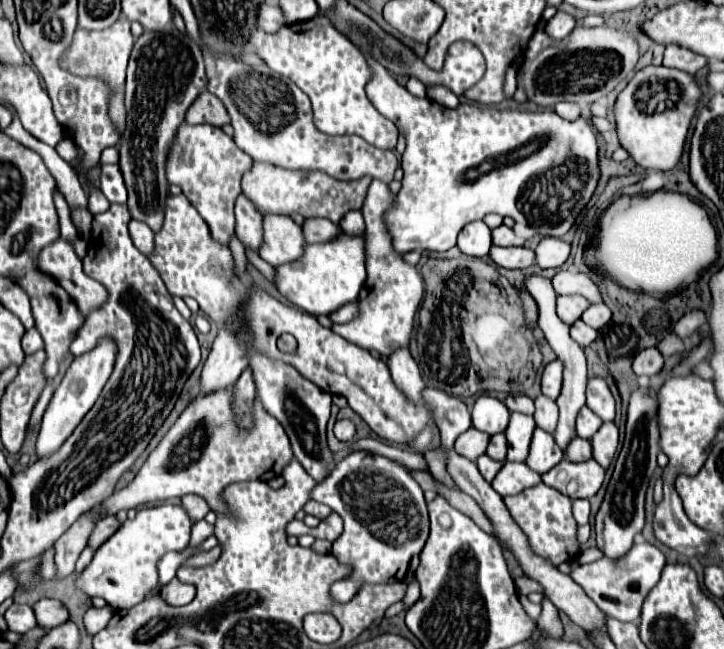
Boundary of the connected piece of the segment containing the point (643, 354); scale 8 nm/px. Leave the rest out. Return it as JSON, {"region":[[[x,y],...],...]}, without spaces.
{"region":[[[657,348],[641,350],[633,360],[633,372],[637,376],[653,376],[659,374],[663,368],[663,356]]]}

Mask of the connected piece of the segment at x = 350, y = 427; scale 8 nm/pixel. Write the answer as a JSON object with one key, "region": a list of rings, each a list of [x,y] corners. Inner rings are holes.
{"region":[[[337,420],[335,426],[333,426],[333,432],[335,432],[335,438],[337,440],[353,440],[355,436],[355,424],[351,420]]]}

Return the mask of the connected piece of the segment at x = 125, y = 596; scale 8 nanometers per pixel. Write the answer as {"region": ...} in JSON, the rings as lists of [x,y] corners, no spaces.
{"region":[[[161,504],[143,508],[133,520],[125,520],[121,528],[97,548],[91,564],[77,576],[77,588],[87,596],[101,596],[111,608],[123,610],[143,602],[145,596],[159,586],[157,560],[169,550],[185,550],[189,546],[193,520],[181,504]]]}

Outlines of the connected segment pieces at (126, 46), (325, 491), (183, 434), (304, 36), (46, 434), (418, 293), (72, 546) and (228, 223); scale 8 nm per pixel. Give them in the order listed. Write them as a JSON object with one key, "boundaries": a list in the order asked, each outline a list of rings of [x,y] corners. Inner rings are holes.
{"boundaries":[[[[121,16],[107,30],[91,32],[91,30],[77,28],[73,34],[73,42],[71,42],[69,50],[65,50],[65,54],[61,56],[61,68],[69,70],[71,74],[77,74],[81,78],[89,76],[89,78],[107,80],[109,88],[123,90],[125,88],[125,68],[127,68],[131,48],[133,48],[133,36],[129,30],[129,20],[125,16]]],[[[361,450],[351,452],[335,464],[325,482],[315,484],[311,500],[327,504],[345,522],[343,534],[333,542],[331,550],[337,560],[351,560],[353,566],[351,576],[333,582],[329,590],[331,598],[339,603],[351,600],[361,582],[401,582],[411,558],[423,550],[429,536],[429,516],[421,486],[405,472],[405,468],[385,456]]],[[[231,388],[219,390],[207,396],[197,396],[171,430],[163,436],[159,446],[143,462],[137,476],[113,496],[105,498],[101,506],[93,506],[91,514],[105,518],[115,516],[119,510],[131,510],[149,502],[161,502],[167,498],[181,498],[185,494],[199,494],[207,500],[211,510],[227,510],[221,502],[221,492],[231,482],[245,480],[271,480],[293,460],[289,438],[283,426],[273,420],[255,400],[253,422],[255,426],[247,432],[237,426],[235,410],[231,406]]],[[[311,18],[309,22],[289,24],[289,26],[283,26],[281,30],[277,30],[277,34],[253,30],[253,34],[249,34],[247,42],[255,48],[257,56],[271,70],[293,80],[309,96],[309,100],[313,104],[313,122],[321,132],[341,134],[341,136],[357,134],[377,148],[385,148],[385,150],[395,148],[397,136],[399,136],[397,126],[391,120],[387,120],[383,114],[379,114],[377,108],[369,102],[369,98],[365,94],[365,82],[369,82],[369,64],[365,62],[365,56],[351,44],[351,40],[347,36],[337,32],[327,18]]],[[[101,338],[101,342],[97,342],[97,346],[91,352],[73,360],[73,364],[69,366],[67,374],[63,376],[61,384],[57,386],[57,390],[45,410],[45,416],[41,422],[41,432],[37,438],[37,456],[39,458],[57,450],[69,438],[69,434],[77,428],[77,422],[81,422],[81,418],[91,410],[91,406],[99,398],[105,382],[109,380],[109,376],[113,372],[115,354],[117,354],[117,344],[113,344],[111,338]]],[[[371,182],[365,202],[361,206],[363,218],[365,218],[365,246],[367,246],[367,264],[369,264],[369,276],[365,286],[361,288],[361,294],[357,296],[359,316],[349,320],[347,324],[333,324],[333,332],[343,336],[347,342],[357,344],[365,350],[373,350],[379,356],[389,356],[393,350],[407,346],[411,340],[411,330],[415,322],[417,308],[423,298],[423,276],[417,266],[409,266],[403,262],[403,258],[393,250],[391,236],[385,228],[383,214],[391,206],[395,194],[389,192],[385,182]]],[[[83,514],[57,542],[55,542],[55,564],[57,564],[57,580],[73,574],[75,562],[83,548],[87,546],[89,534],[95,528],[97,520],[91,520]]],[[[183,124],[173,140],[173,146],[167,154],[167,182],[183,188],[187,200],[197,208],[203,220],[209,224],[215,240],[229,244],[229,238],[235,234],[235,214],[233,204],[241,194],[241,176],[251,168],[251,158],[237,148],[231,136],[221,128],[211,124]]]]}

